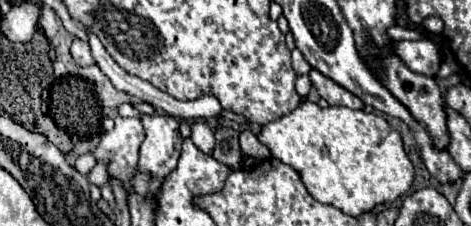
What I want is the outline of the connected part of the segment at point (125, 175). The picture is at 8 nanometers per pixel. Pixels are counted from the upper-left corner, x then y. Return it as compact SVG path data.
M116 118L116 126L112 132L104 132L100 136L100 146L94 156L102 162L104 156L112 162L108 168L110 176L122 178L126 190L130 190L130 180L134 176L134 168L138 164L138 148L144 142L144 128L138 118Z

